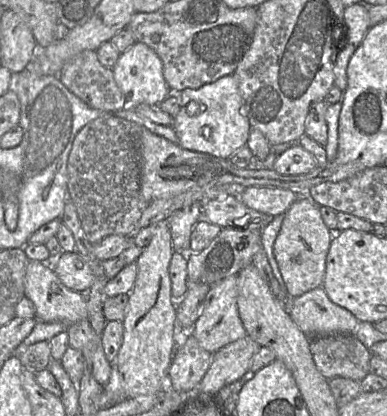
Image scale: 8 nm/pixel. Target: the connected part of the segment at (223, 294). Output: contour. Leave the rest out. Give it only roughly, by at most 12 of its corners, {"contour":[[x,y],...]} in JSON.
{"contour":[[238,277],[210,286],[189,332],[211,354],[247,332]]}

